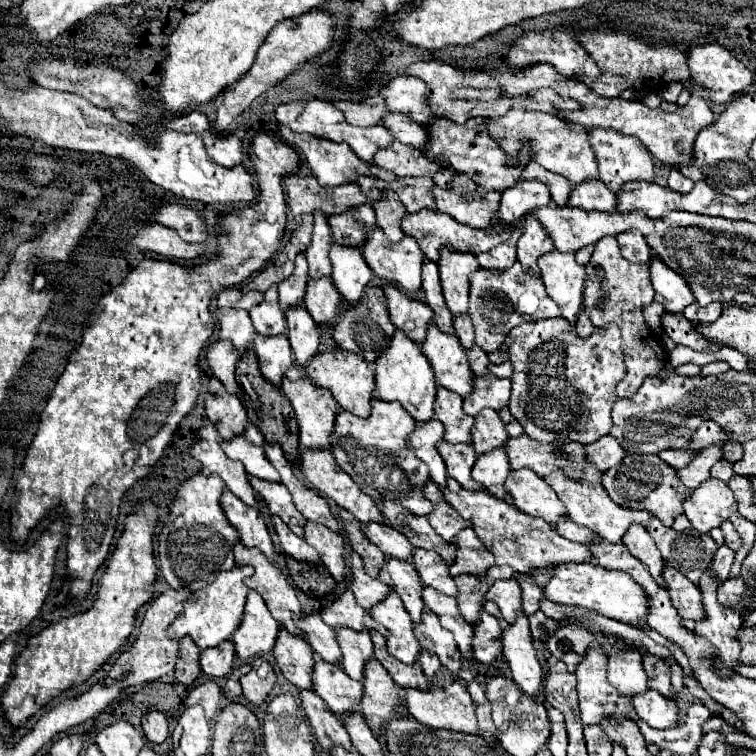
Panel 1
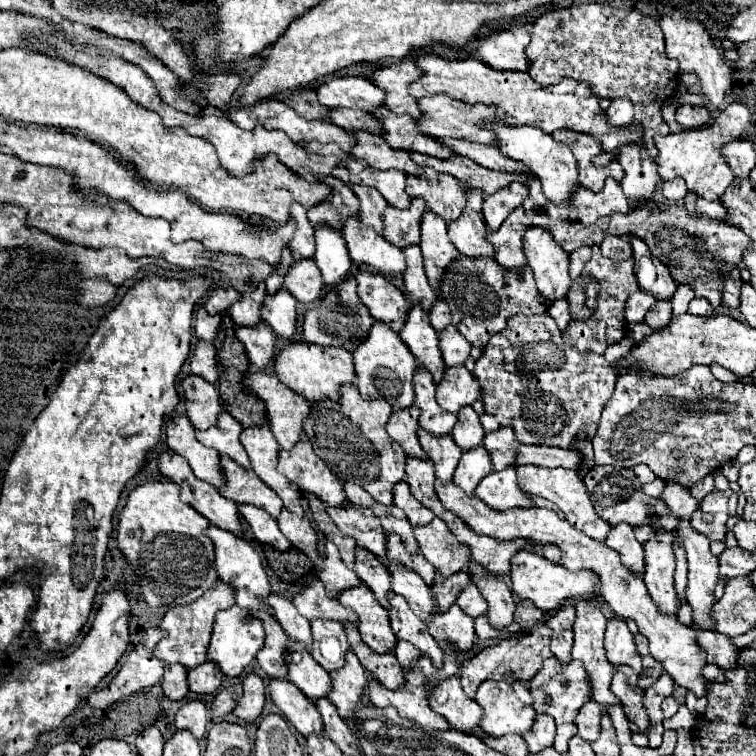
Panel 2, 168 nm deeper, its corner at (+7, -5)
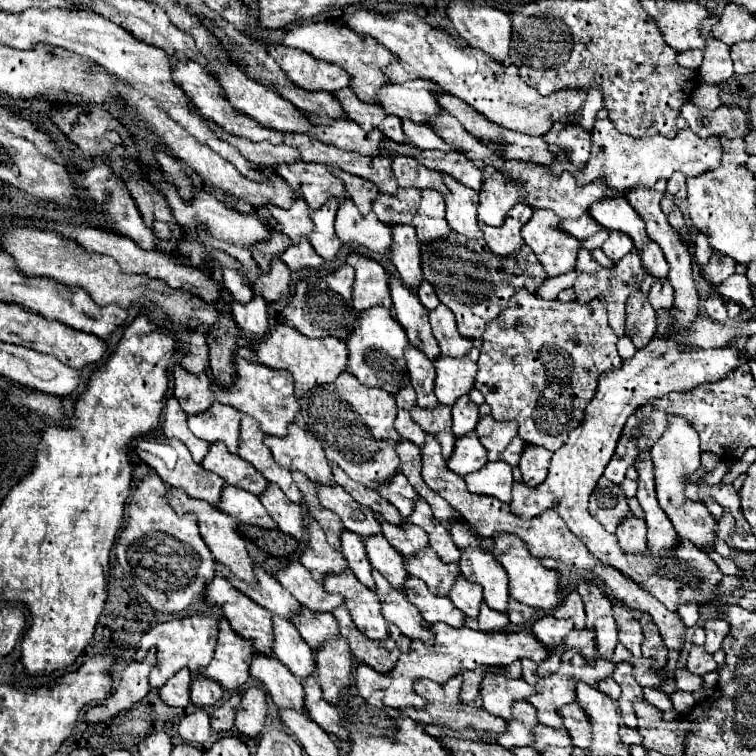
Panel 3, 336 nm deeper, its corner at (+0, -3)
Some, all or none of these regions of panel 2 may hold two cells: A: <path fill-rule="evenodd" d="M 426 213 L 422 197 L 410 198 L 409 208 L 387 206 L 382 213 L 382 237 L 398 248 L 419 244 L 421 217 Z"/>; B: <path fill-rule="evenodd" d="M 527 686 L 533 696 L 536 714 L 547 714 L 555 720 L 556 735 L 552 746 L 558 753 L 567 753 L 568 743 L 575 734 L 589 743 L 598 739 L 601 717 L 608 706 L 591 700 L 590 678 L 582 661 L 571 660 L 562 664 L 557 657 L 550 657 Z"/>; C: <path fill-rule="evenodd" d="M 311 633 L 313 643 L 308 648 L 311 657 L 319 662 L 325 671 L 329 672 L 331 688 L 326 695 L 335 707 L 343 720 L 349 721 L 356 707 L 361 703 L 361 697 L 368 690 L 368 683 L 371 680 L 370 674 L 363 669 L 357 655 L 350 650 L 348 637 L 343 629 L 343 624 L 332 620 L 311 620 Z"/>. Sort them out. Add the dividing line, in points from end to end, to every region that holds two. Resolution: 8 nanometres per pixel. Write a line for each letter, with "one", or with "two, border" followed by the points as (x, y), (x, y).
A: one
B: two, border (590, 699), (578, 709), (574, 716), (573, 721), (578, 733)
C: two, border (350, 650), (344, 655), (342, 665), (335, 671), (329, 672)

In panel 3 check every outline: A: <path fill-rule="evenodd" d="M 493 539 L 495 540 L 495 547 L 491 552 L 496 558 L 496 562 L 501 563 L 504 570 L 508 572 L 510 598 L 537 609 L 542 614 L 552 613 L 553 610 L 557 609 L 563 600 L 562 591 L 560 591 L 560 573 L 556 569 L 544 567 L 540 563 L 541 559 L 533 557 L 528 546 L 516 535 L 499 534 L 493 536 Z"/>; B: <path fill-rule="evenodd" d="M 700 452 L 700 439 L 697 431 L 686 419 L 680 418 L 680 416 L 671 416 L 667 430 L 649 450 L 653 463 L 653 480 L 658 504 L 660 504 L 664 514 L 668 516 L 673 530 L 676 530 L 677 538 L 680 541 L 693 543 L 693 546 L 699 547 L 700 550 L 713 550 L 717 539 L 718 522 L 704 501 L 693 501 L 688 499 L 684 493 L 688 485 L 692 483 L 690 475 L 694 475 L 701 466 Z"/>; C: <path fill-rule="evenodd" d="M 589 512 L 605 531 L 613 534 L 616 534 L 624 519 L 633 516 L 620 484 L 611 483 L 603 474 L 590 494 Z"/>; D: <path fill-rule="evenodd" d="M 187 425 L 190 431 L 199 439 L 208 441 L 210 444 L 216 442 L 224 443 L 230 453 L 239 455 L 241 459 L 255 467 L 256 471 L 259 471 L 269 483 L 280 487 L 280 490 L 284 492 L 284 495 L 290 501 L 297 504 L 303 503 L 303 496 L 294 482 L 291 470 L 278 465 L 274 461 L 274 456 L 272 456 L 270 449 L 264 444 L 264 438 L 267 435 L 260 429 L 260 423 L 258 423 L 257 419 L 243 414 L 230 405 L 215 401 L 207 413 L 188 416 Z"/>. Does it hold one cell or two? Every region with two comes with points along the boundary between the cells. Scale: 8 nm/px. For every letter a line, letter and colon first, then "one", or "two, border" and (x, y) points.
A: one
B: one
C: one
D: two, border (242, 413), (239, 423), (237, 453)

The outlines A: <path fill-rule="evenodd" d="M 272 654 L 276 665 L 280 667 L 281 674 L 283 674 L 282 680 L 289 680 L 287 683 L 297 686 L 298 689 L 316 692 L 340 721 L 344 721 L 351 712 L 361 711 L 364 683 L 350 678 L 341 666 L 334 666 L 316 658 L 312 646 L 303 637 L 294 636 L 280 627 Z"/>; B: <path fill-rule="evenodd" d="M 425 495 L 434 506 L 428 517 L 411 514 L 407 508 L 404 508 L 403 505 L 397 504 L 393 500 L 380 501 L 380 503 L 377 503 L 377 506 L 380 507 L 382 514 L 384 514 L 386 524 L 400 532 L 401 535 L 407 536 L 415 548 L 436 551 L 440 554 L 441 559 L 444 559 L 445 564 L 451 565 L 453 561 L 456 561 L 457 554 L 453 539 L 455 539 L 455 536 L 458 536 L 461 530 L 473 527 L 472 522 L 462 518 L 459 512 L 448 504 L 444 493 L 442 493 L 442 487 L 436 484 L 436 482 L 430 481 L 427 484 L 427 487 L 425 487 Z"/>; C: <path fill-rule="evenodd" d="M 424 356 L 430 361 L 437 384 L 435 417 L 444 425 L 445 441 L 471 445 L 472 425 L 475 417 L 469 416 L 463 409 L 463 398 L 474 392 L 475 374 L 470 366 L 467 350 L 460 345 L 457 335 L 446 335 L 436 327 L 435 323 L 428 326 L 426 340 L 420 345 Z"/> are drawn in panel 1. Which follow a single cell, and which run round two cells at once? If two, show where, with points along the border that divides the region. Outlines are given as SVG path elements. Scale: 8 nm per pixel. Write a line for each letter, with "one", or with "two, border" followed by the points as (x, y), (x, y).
A: two, border (316, 658), (312, 665), (311, 675), (313, 689)
B: two, border (428, 517), (429, 524), (447, 541), (452, 541)
C: two, border (437, 387), (442, 386), (454, 391), (462, 399)

